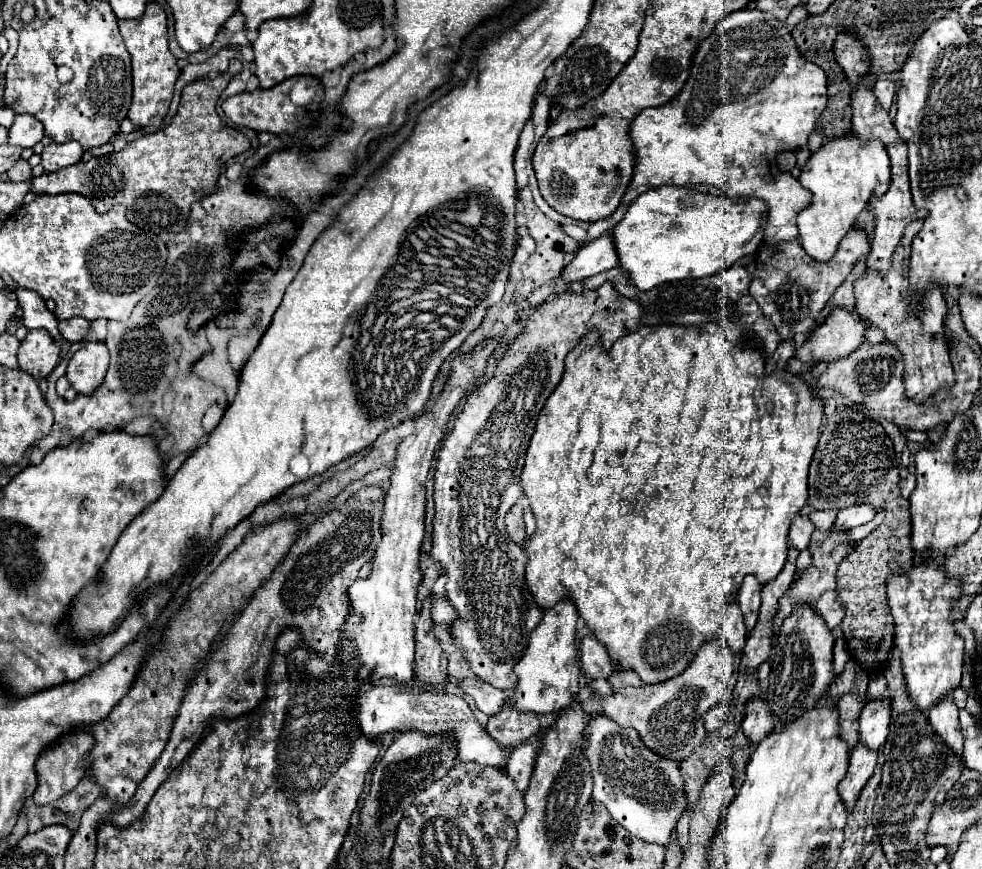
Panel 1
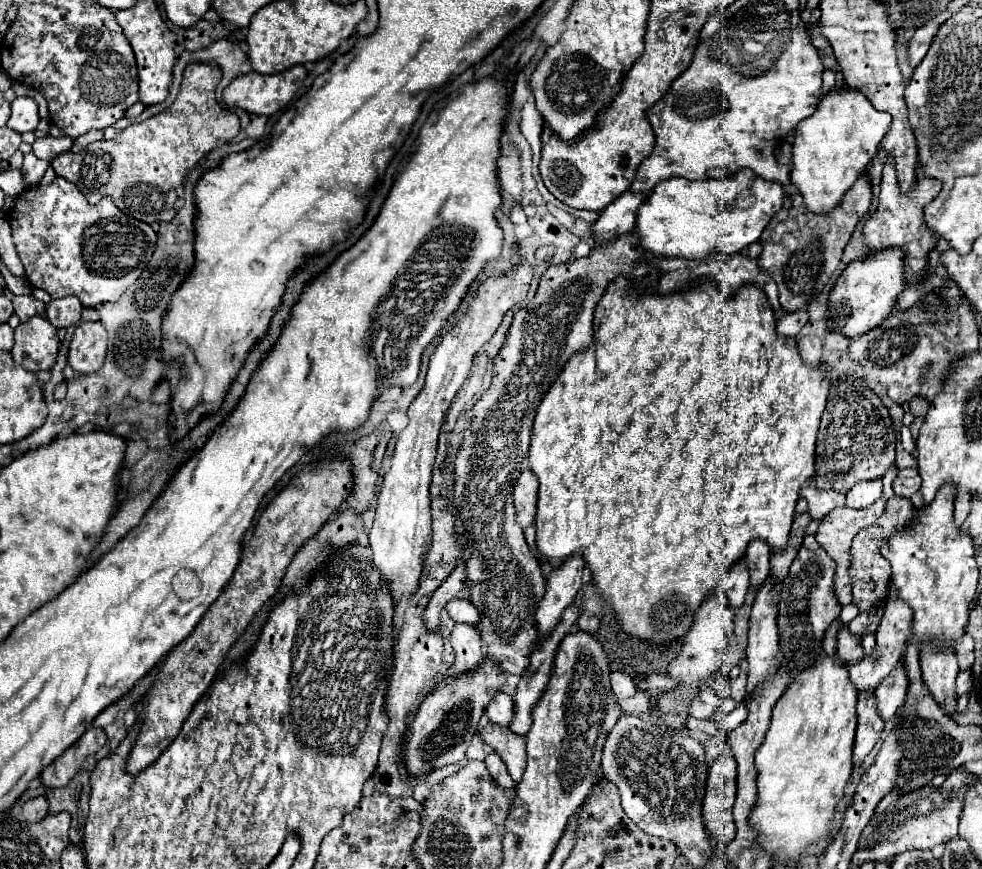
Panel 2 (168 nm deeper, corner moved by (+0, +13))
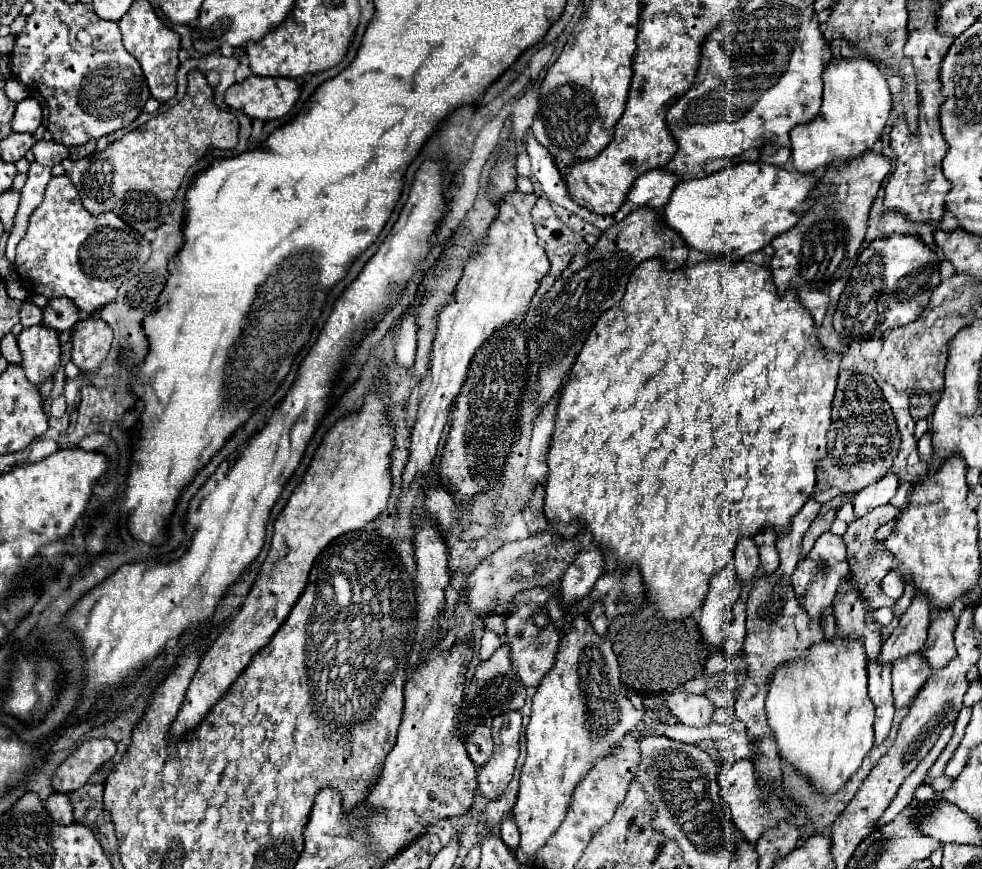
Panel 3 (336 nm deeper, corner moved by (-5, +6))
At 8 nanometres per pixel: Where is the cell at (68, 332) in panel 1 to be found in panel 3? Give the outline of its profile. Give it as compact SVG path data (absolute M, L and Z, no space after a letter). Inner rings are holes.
M53 299L43 309L43 325L55 329L55 331L69 331L75 327L75 323L81 319L79 309L71 299Z

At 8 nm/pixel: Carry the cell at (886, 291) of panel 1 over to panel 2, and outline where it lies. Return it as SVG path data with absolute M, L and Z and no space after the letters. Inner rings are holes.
M888 156L886 164L884 164L884 174L882 174L882 190L880 190L880 202L876 212L866 220L864 224L864 238L870 244L872 252L878 250L886 250L892 246L898 246L906 252L906 278L908 278L908 286L914 286L920 282L920 278L926 272L926 262L928 262L928 252L936 246L936 234L930 234L930 230L926 230L924 224L924 206L928 202L932 202L942 184L938 180L930 180L922 166L916 166L916 174L918 174L918 186L914 190L910 190L910 194L902 194L902 190L898 190L898 178L894 174L894 162Z

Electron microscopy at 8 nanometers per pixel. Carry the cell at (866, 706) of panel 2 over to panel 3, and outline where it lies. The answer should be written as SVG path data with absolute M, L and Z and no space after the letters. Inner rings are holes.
M875 661L869 663L869 699L873 701L877 715L875 715L875 747L881 747L889 735L891 721L893 721L893 697L891 697L891 665L875 665Z

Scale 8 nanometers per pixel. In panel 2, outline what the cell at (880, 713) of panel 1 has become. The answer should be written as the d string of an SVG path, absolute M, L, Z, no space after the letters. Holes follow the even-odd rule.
M898 664L876 688L876 704L884 720L890 720L898 706L902 706L902 698L906 698L906 674L902 674L902 664Z

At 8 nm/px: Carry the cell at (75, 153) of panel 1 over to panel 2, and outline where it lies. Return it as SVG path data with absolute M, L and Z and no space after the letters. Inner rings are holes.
M44 136L32 144L32 152L36 154L36 158L42 158L46 162L50 162L54 156L58 156L62 152L68 152L70 148L72 148L72 140L68 136L62 136L62 138Z

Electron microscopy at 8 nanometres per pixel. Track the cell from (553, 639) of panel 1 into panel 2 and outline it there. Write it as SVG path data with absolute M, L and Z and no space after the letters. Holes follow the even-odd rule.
M580 554L568 556L560 566L552 568L546 578L546 594L538 604L536 622L538 622L538 638L546 638L550 630L558 624L566 606L570 606L582 586L584 574L584 558Z

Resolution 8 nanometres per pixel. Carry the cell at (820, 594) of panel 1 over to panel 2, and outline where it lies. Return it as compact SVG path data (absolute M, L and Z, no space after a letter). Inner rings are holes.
M878 500L878 502L874 502L872 506L860 508L860 510L846 508L846 506L836 508L836 510L832 510L832 512L822 520L822 524L820 524L818 532L816 532L816 536L818 536L816 540L822 544L822 548L828 552L828 556L834 558L834 562L836 562L836 582L834 582L834 586L836 586L836 596L838 596L838 600L840 600L842 606L852 604L852 586L850 586L850 576L848 576L852 538L854 538L862 528L870 526L878 516L882 516L882 512L885 511L885 505L885 502Z

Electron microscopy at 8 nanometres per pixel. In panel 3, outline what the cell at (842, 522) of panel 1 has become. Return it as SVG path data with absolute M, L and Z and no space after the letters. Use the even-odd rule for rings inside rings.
M889 473L887 477L879 479L875 485L871 485L871 487L867 487L867 489L861 489L861 491L853 497L855 515L861 517L861 515L869 513L871 509L889 503L891 497L897 493L897 487L899 487L899 479L897 479L893 473Z

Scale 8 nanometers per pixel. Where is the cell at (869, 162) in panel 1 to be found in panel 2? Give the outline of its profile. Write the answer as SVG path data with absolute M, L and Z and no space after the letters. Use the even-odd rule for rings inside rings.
M850 86L830 88L820 96L818 110L796 126L790 170L792 184L802 192L806 206L814 214L826 214L840 204L842 196L878 152L890 120L890 114L878 112L862 92L850 90Z

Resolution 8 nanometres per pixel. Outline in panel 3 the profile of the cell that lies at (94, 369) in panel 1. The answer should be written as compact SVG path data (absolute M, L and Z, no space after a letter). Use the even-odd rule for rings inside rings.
M85 319L85 321L79 321L73 329L75 329L73 341L71 341L73 363L83 373L97 371L111 347L111 339L113 339L111 327L101 319L99 321Z

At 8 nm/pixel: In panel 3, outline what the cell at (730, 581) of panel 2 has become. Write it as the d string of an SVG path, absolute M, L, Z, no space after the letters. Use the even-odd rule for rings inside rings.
M743 537L743 541L739 541L737 551L735 551L735 569L737 569L739 583L747 585L753 581L753 577L759 569L759 553L755 549L753 539Z

